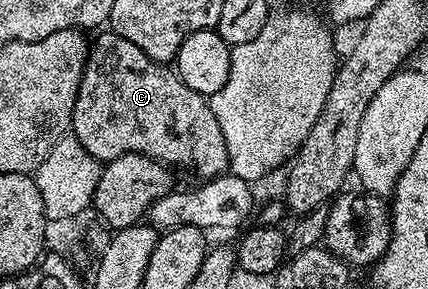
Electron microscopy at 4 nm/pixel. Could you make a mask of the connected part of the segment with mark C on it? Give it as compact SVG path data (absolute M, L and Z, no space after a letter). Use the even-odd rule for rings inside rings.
M105 30L91 45L75 98L71 131L87 152L101 162L121 157L124 153L138 152L172 168L188 166L198 172L202 180L224 175L229 169L225 138L209 101L190 90L171 67L150 59L134 42L111 30Z

